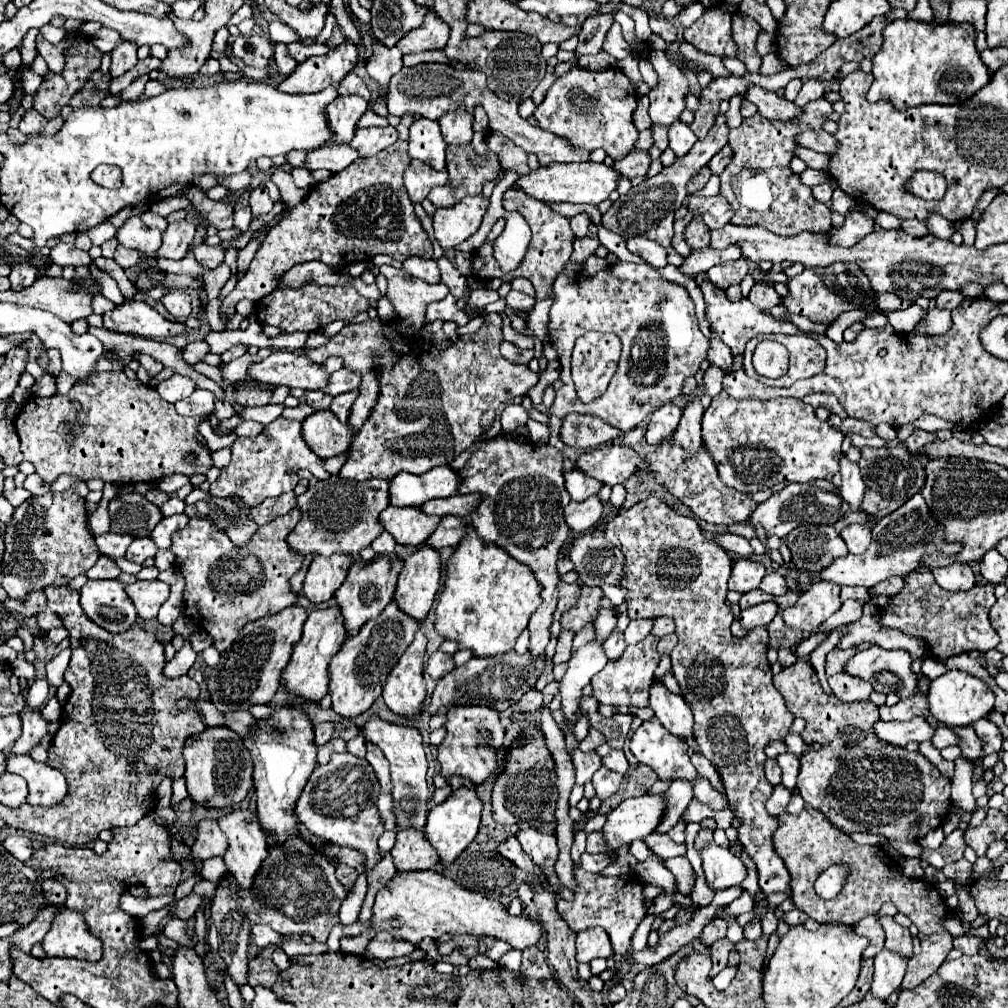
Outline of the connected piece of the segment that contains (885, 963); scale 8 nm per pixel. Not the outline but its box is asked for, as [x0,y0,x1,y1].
[872,950,910,998]

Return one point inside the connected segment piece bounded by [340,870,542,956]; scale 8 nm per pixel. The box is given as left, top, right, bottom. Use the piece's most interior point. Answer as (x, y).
(416, 904)

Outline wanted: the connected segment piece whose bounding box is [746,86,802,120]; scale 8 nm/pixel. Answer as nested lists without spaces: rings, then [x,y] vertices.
[[[750,86],[746,100],[754,102],[758,106],[758,112],[770,120],[794,120],[802,112],[794,102],[788,102],[776,96],[776,92],[768,92],[760,86]]]

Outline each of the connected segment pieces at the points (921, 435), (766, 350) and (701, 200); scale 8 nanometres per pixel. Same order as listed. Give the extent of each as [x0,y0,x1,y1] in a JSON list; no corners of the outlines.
[[906,430,936,458],[754,340,788,378],[688,196,734,230]]

